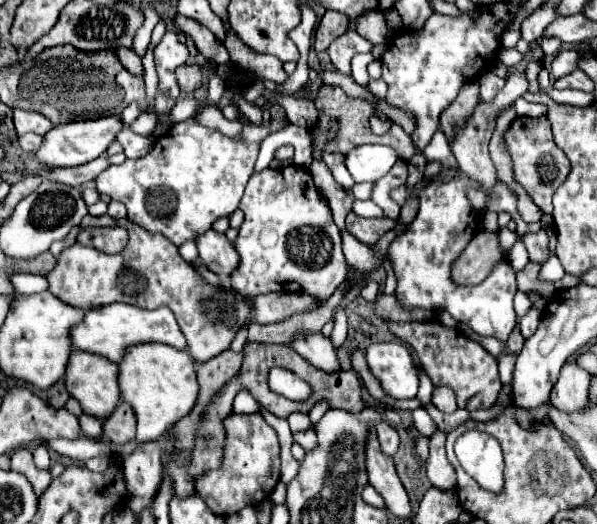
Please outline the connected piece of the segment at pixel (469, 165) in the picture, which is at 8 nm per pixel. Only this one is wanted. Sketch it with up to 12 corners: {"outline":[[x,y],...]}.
{"outline":[[525,74],[479,102],[449,148],[487,194],[497,182],[489,140],[497,116],[527,92]]}

